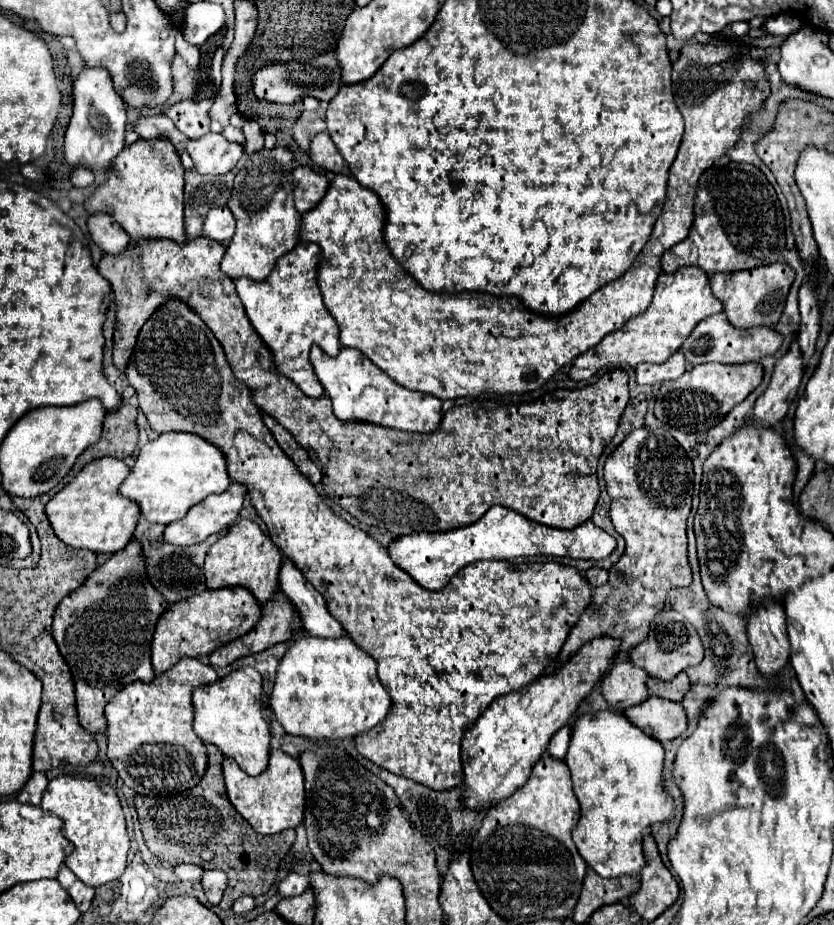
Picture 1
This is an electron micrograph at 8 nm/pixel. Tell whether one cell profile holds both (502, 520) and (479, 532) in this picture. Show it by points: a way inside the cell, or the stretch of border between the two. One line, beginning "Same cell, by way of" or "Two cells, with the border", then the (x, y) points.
Same cell, by way of (493, 532)

